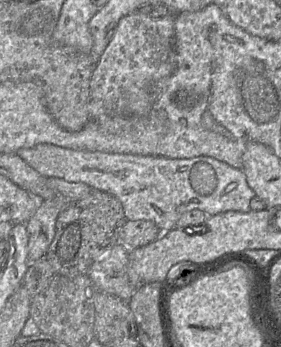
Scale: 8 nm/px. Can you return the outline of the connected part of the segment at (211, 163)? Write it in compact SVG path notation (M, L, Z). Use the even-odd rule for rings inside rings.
M38 144L30 148L22 148L16 154L42 176L57 177L69 182L81 182L93 190L104 191L115 196L121 201L128 221L152 221L161 232L174 228L180 216L193 209L202 210L208 216L228 211L249 212L251 211L250 201L255 197L255 192L248 185L242 169L234 168L223 161L207 156L172 159L162 156L75 150L52 144Z

